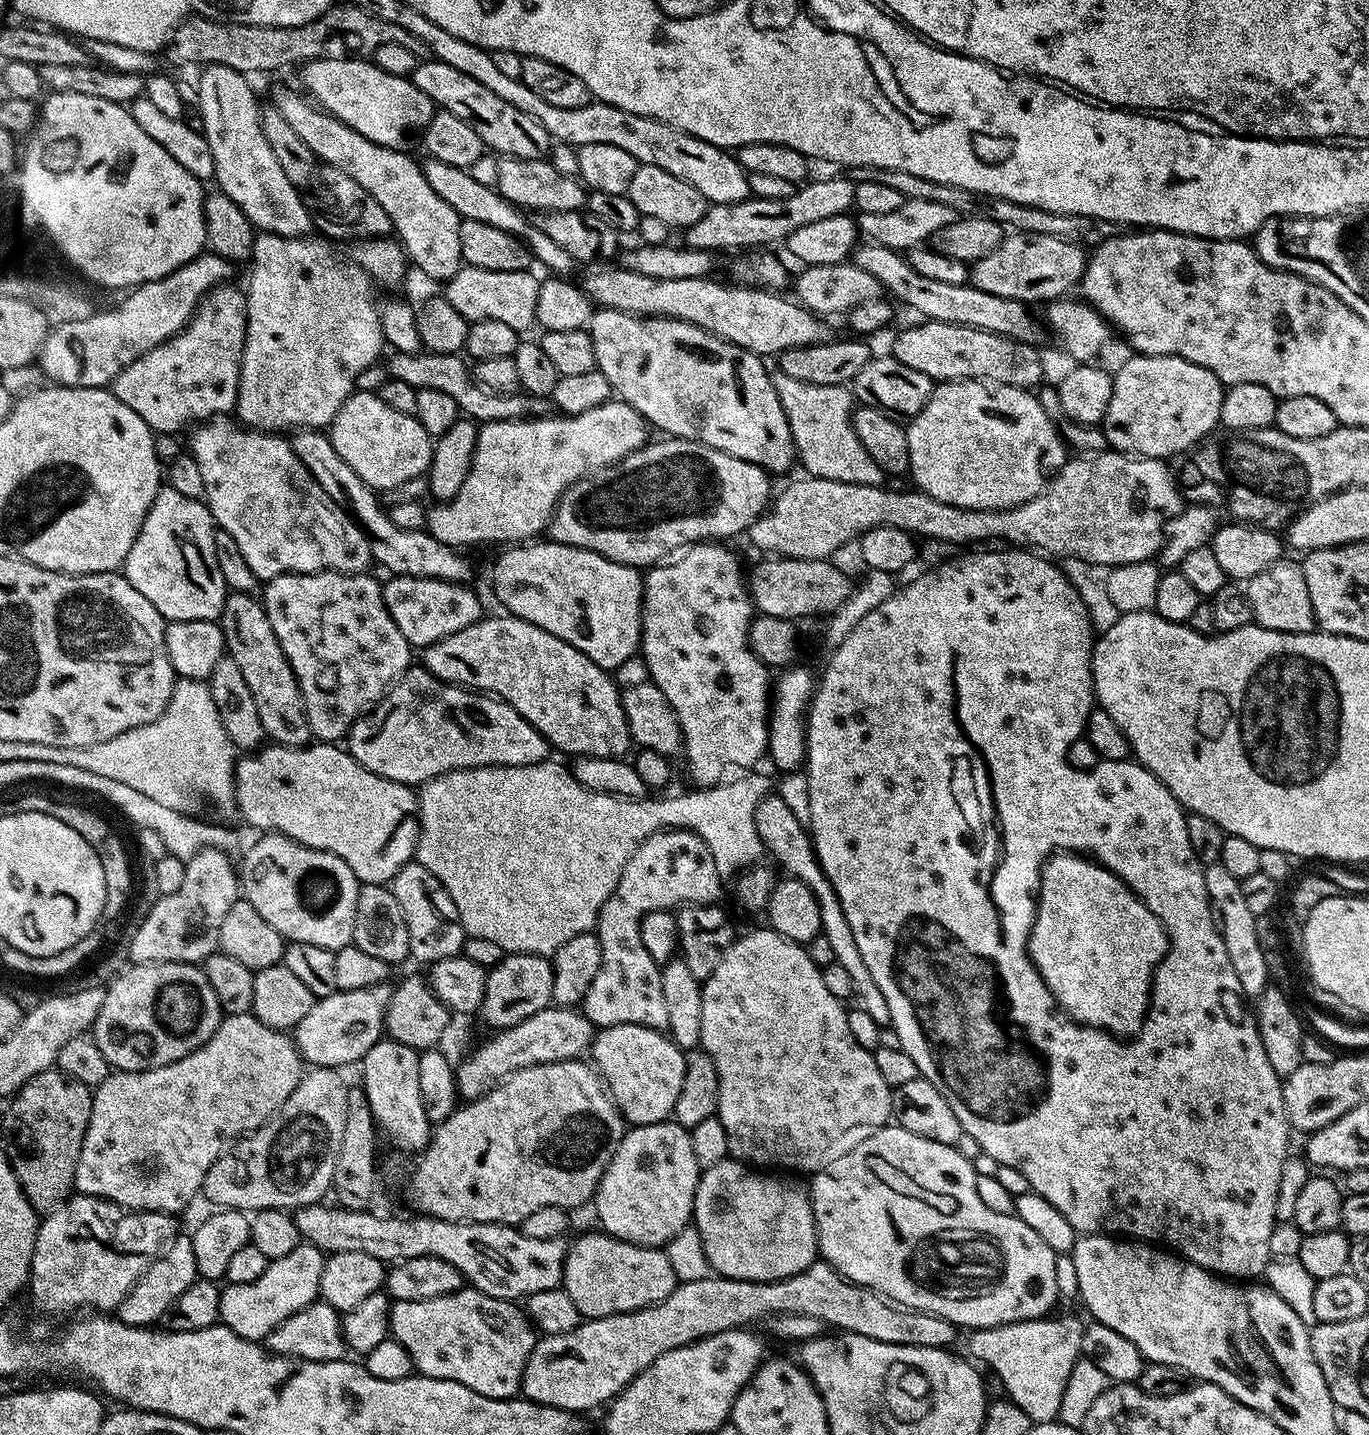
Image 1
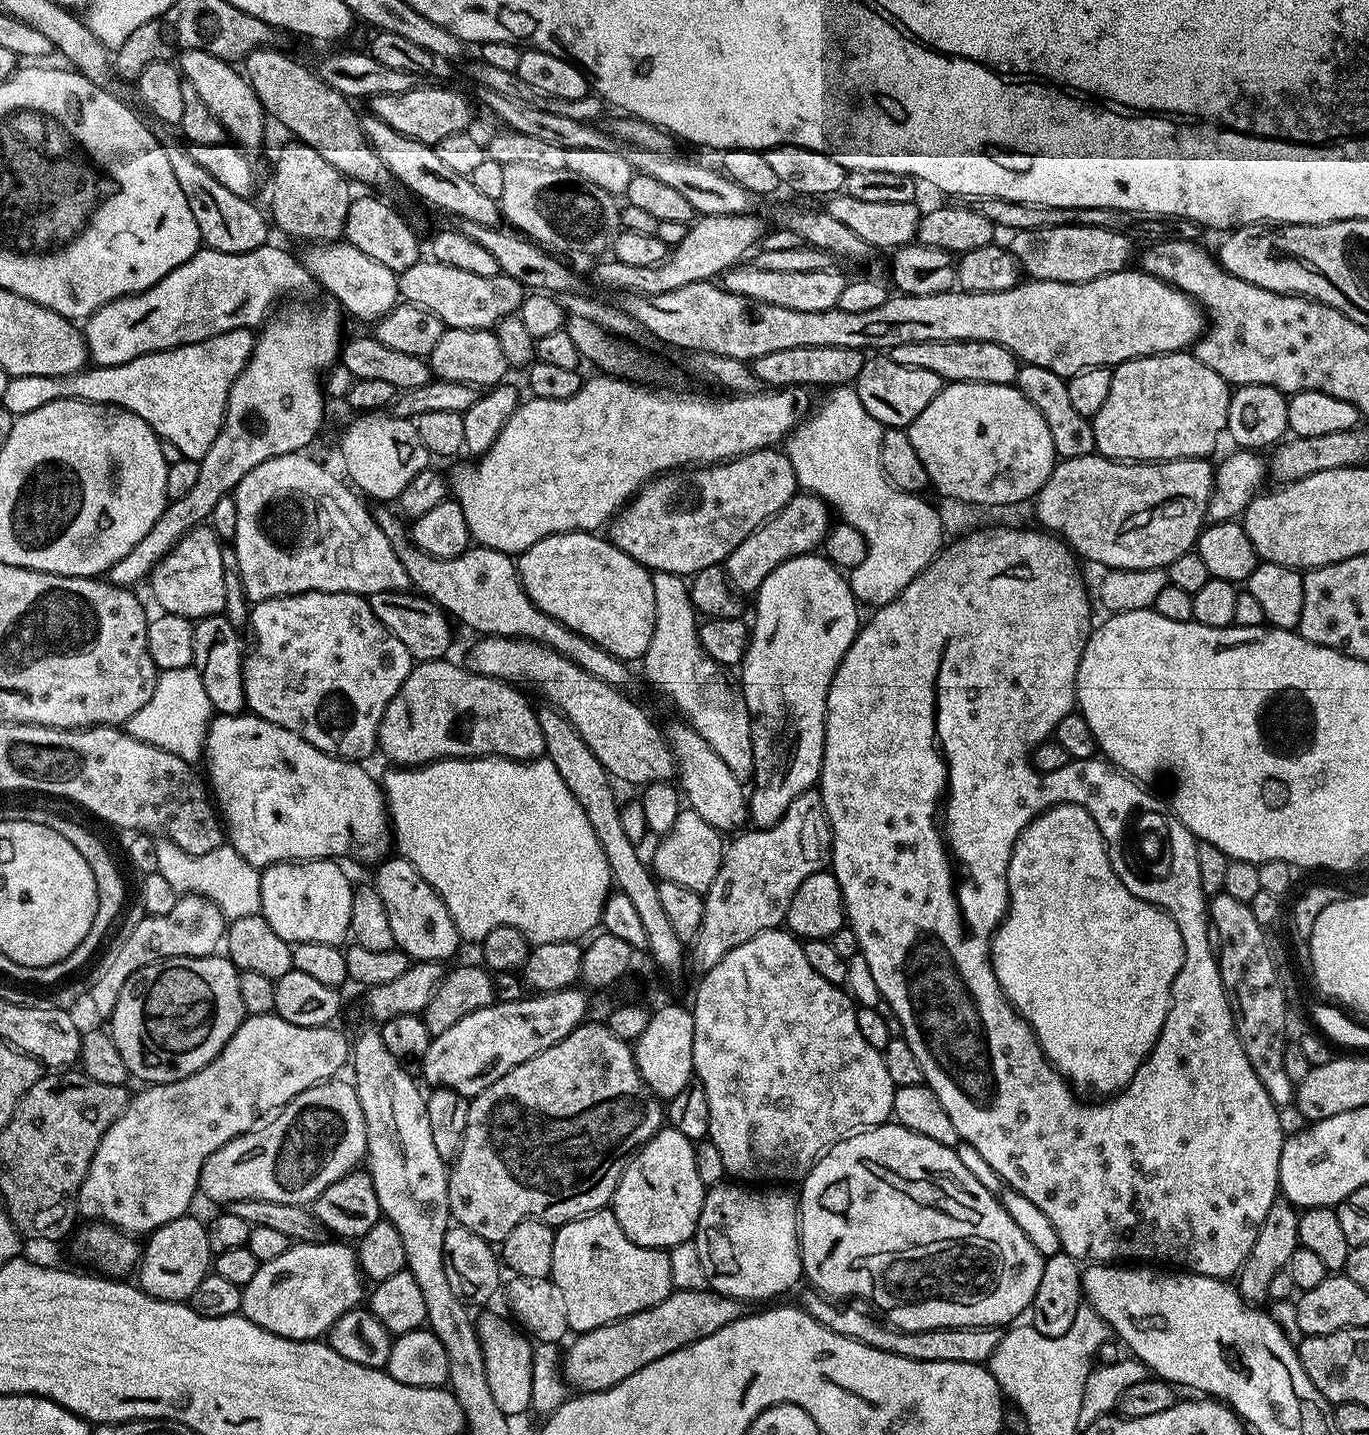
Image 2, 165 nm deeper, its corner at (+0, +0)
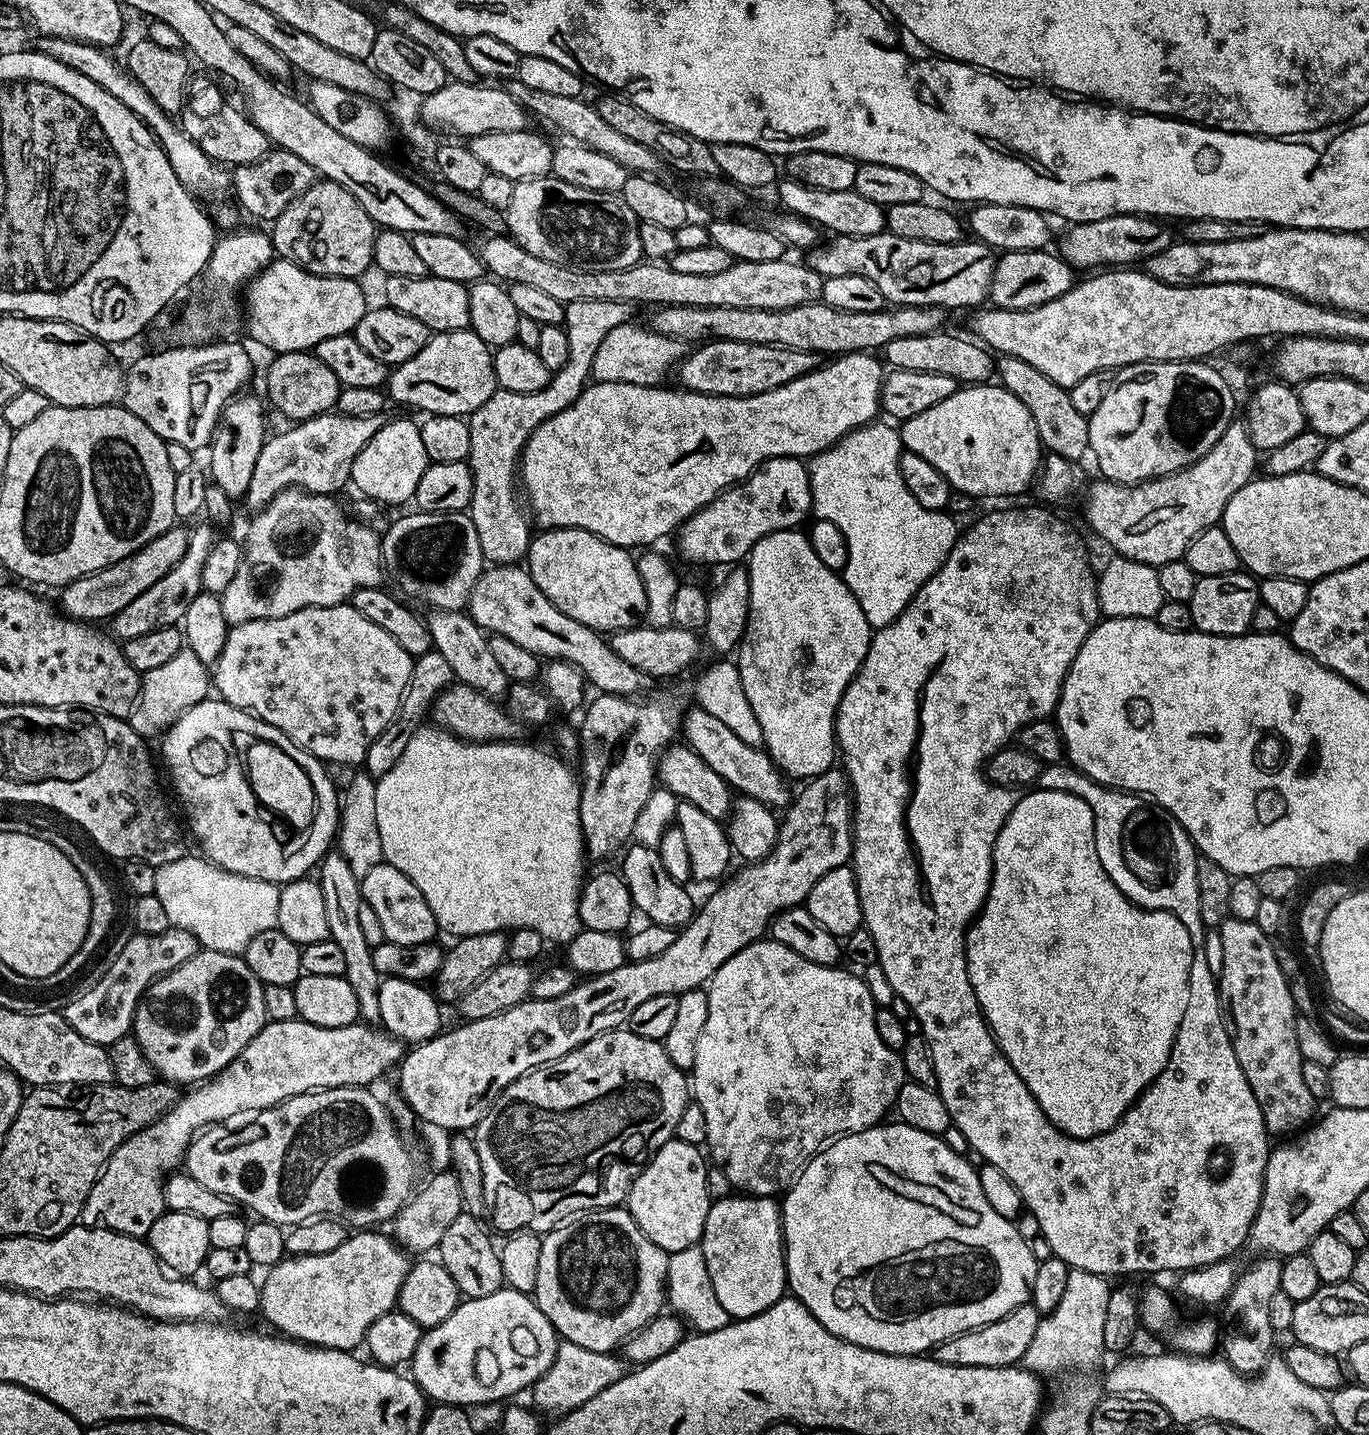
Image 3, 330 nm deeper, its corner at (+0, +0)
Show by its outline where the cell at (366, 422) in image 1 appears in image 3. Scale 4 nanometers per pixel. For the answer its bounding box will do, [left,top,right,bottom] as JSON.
[351,419,429,505]

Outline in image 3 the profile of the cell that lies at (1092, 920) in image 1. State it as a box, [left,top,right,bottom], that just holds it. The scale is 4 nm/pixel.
[964,787,1194,1140]

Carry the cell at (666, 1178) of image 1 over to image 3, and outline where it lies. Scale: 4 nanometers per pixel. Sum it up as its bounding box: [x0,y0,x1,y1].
[626,1139,710,1253]

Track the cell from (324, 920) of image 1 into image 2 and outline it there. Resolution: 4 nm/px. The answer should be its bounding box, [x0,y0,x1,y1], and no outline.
[260,859,353,946]

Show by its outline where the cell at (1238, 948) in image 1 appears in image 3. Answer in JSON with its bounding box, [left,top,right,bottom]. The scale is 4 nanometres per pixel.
[1218,915,1318,1137]

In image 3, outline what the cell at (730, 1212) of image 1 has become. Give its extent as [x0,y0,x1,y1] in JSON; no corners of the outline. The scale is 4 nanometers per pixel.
[699,1194,788,1320]

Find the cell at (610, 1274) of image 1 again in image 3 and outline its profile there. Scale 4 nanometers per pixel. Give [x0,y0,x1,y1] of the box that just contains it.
[534,1207,669,1353]

